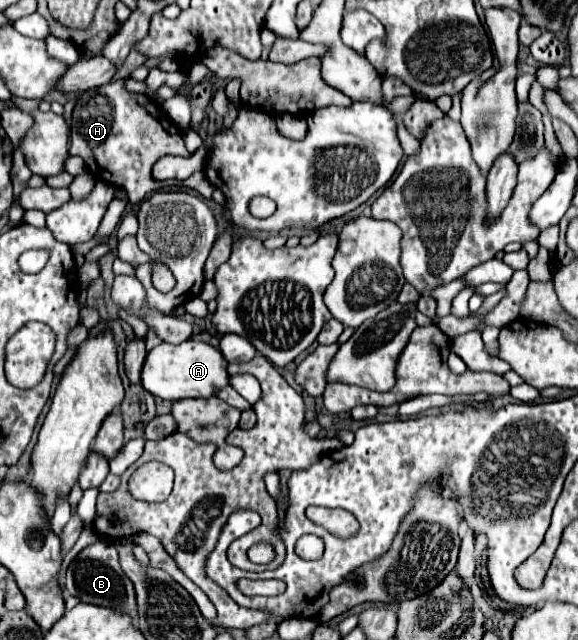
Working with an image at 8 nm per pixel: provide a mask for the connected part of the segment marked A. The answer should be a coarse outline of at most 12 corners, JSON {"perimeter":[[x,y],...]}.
{"perimeter":[[196,339],[148,353],[154,397],[208,399],[228,385],[220,349]]}

